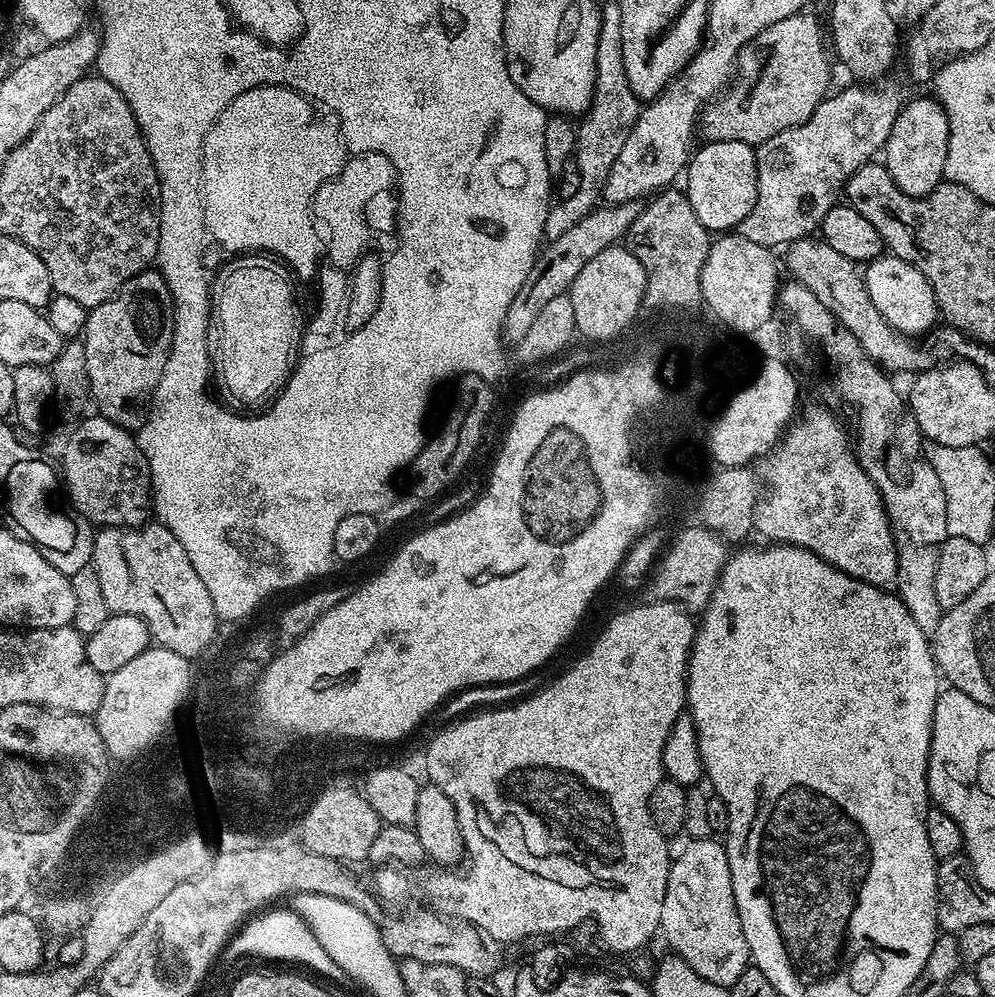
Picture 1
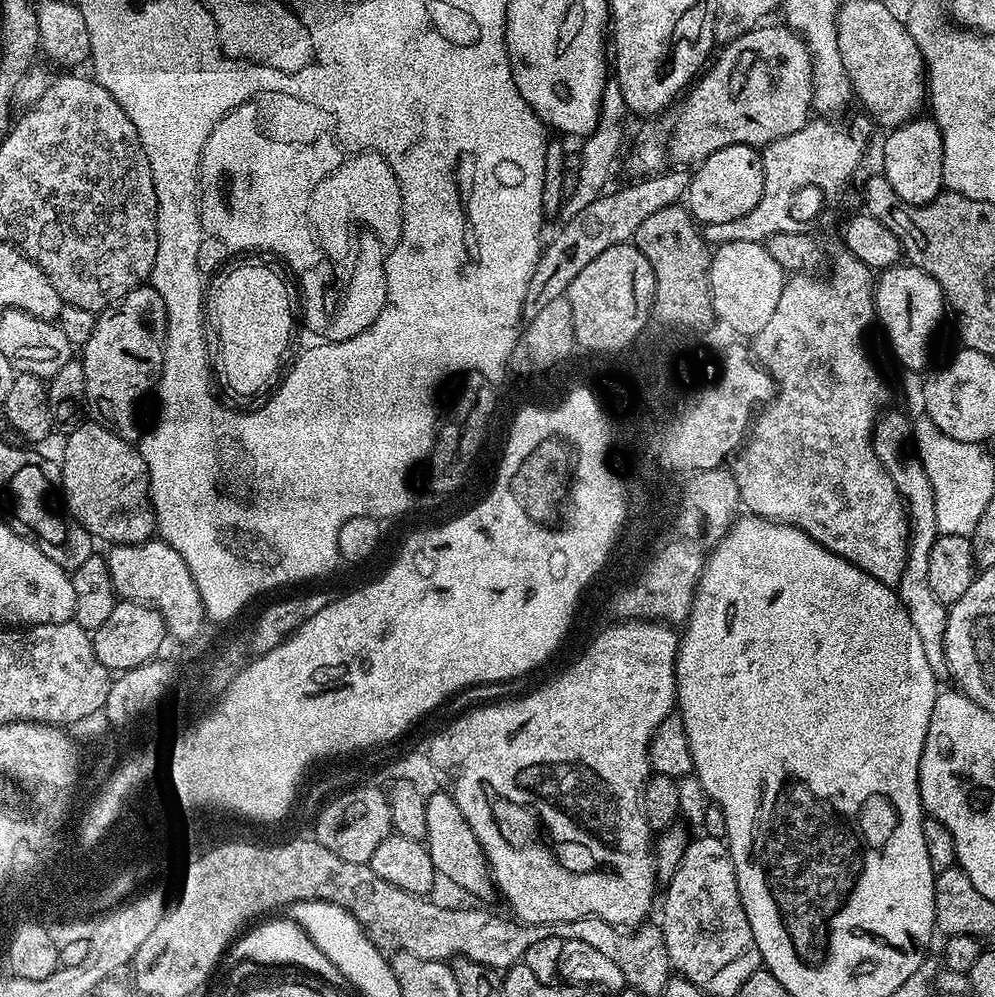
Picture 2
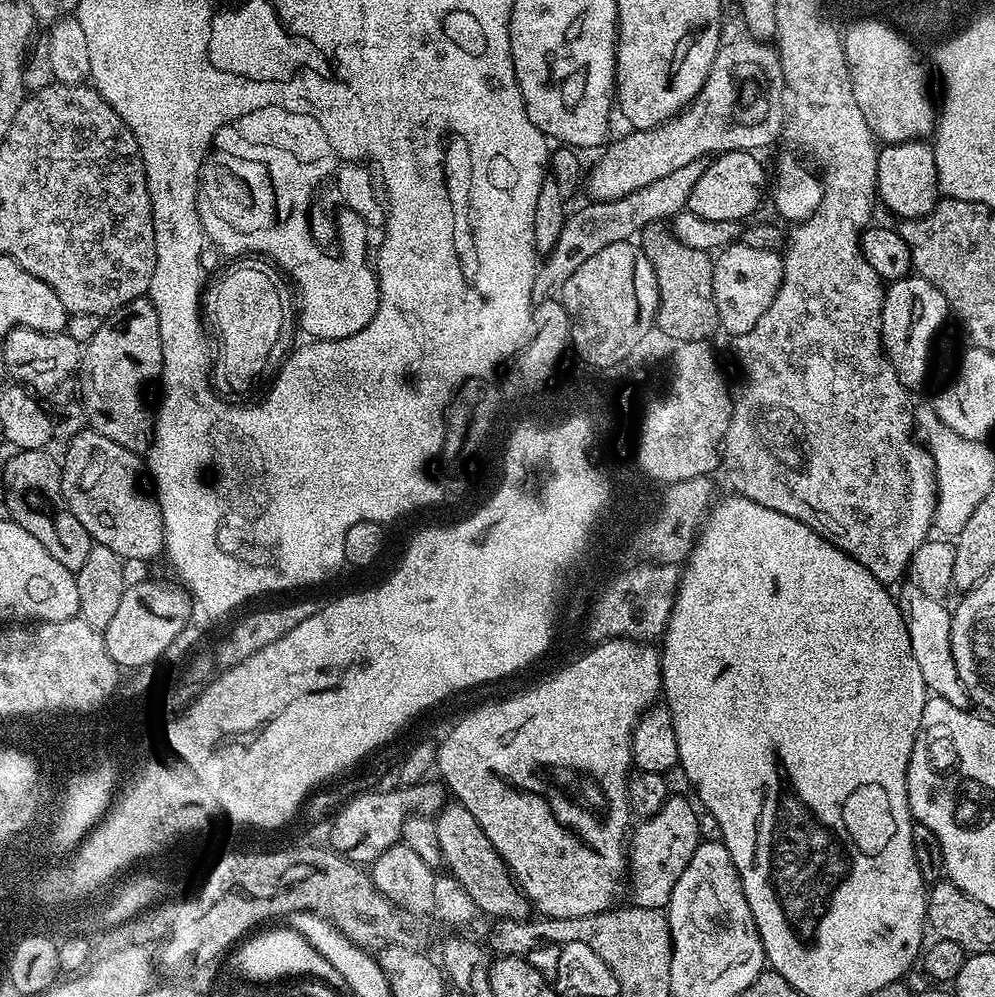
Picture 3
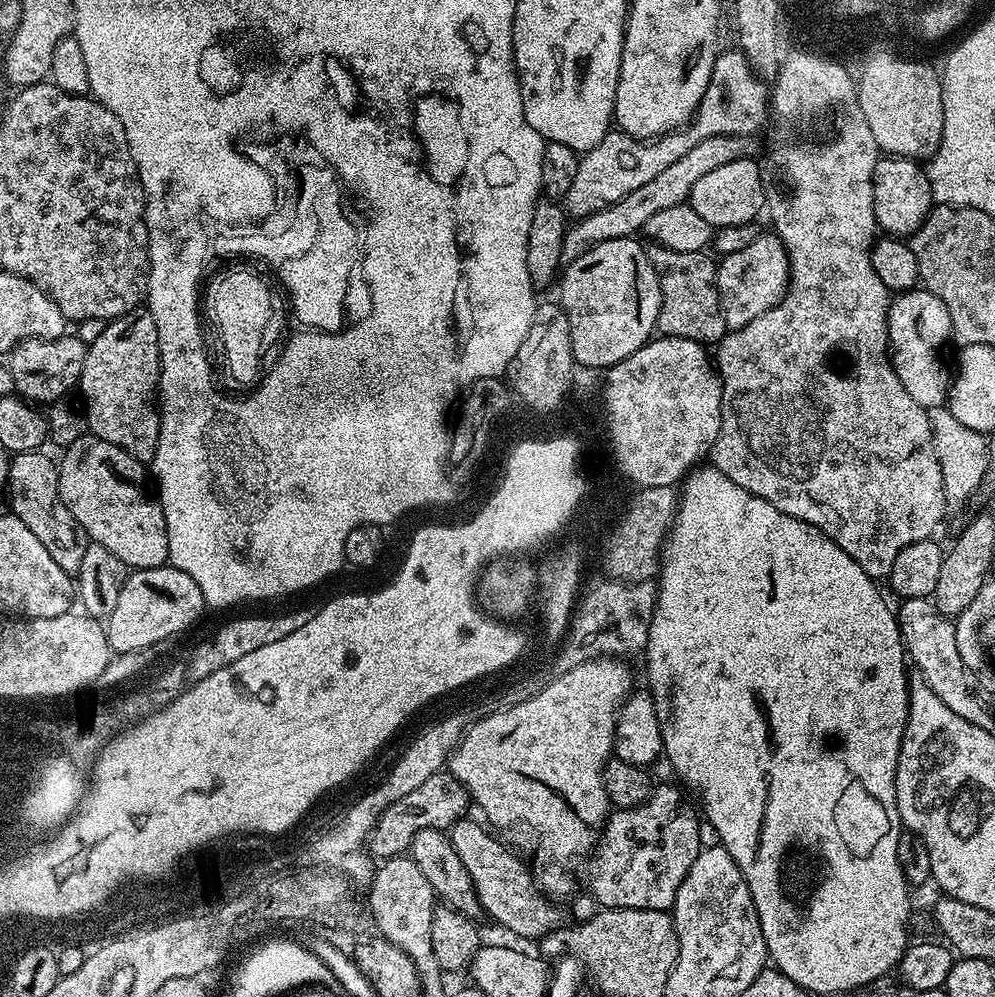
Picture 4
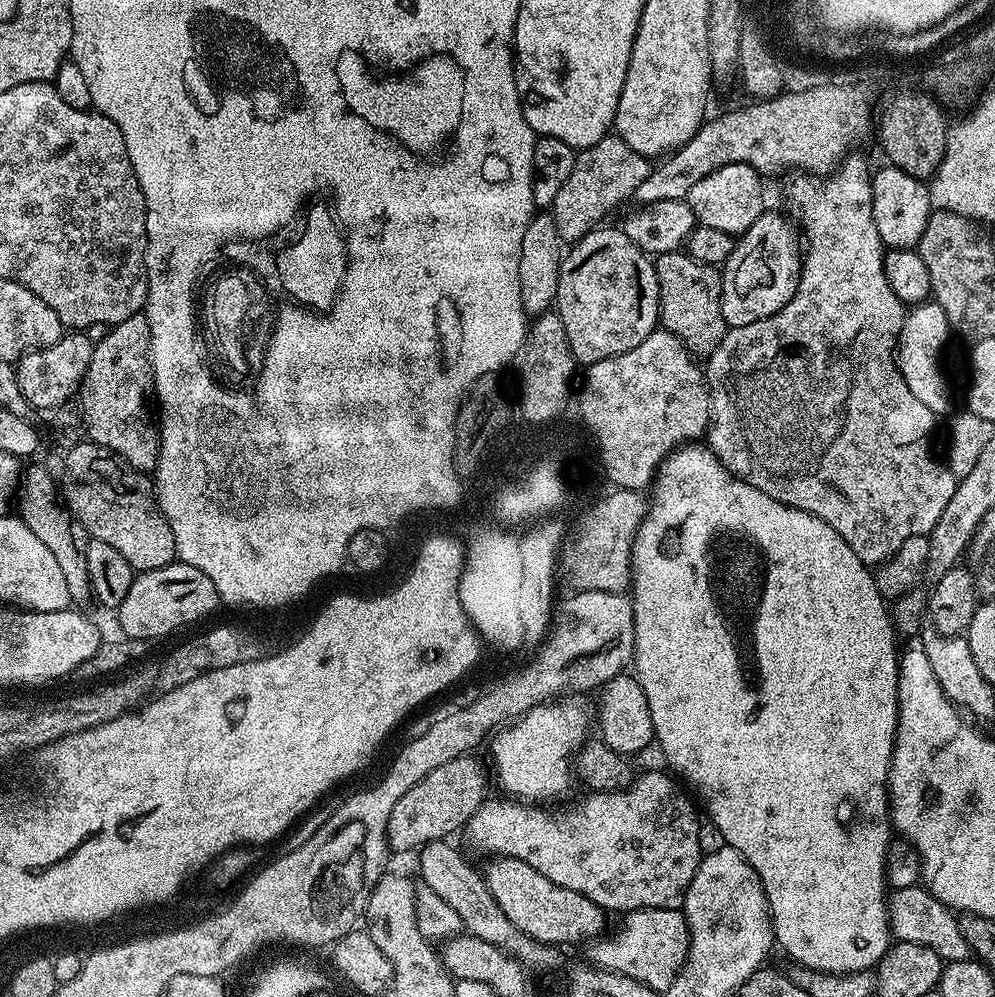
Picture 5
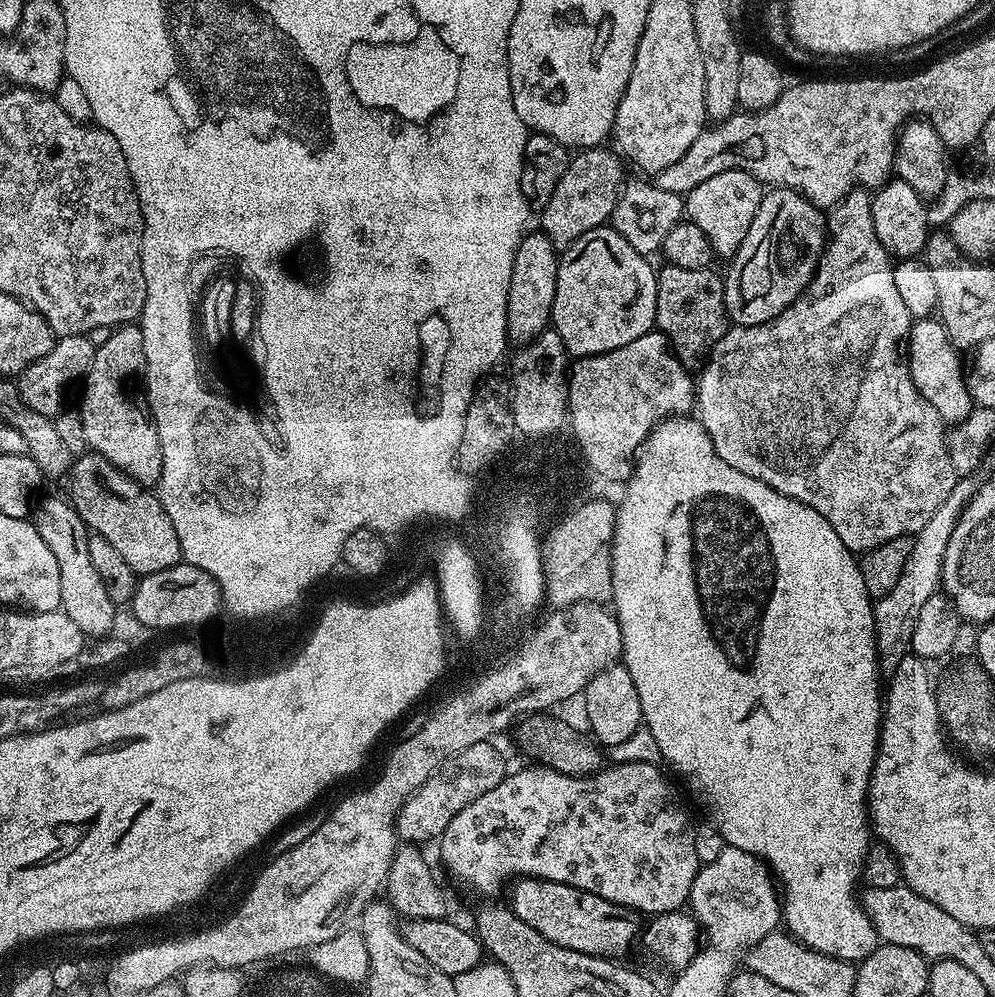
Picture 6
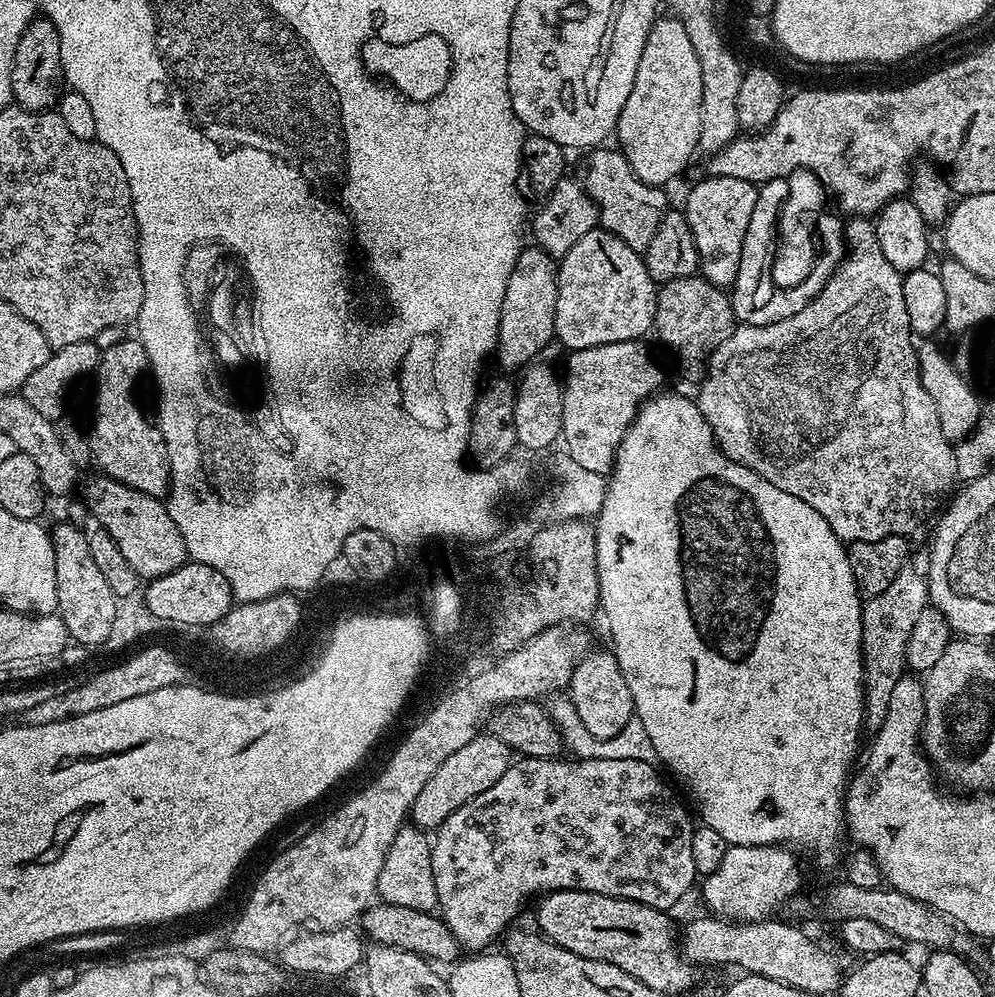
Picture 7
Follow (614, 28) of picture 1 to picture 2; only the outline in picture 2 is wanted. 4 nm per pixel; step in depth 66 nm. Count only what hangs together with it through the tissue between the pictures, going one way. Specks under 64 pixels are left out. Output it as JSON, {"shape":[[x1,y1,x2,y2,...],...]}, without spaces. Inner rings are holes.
{"shape":[[609,82,604,85,602,102,600,103,600,121,596,124,588,136,583,137,580,148,580,162,578,162,578,182,574,192,566,197,563,204,560,205,558,213,561,221,574,218,574,214,586,210,590,202,594,202,599,196,604,195,609,187,608,179,612,176,612,171,616,168,616,159,620,156,620,147,624,144,624,119,629,119,630,113,626,106,626,98,622,98,622,90,615,82]]}

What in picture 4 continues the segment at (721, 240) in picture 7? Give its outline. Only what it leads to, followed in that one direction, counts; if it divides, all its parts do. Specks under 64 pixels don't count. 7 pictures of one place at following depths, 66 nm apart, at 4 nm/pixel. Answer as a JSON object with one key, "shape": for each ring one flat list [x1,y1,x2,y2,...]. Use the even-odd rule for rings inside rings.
{"shape":[[741,158,726,162,726,166,718,166,718,170,710,170,710,174,694,182,694,190,690,190,687,203,716,230,753,223,756,215,766,208,766,185,762,182,760,164,752,158]]}

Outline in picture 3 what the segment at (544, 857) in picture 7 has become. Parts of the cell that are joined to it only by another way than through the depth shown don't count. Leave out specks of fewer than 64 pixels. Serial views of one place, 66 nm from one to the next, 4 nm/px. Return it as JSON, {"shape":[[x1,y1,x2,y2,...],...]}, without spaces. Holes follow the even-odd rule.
{"shape":[[684,794,669,795,658,814,641,819,640,825,630,832,630,884,631,903,637,908,667,909,674,894,674,885,682,878,682,870,694,858,694,850,702,843,700,818,692,809,689,797]]}

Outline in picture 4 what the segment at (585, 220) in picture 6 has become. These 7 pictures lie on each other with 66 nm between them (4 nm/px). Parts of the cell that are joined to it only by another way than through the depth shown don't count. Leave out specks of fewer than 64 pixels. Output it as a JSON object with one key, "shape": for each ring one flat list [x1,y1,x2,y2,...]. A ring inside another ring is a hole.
{"shape":[[739,50,721,51,714,62,714,70,710,74,706,94,702,94,700,109,684,127,676,129,675,132,667,132,665,136,657,136,655,140,636,140,622,131,610,130,604,135,602,142,598,142,598,146,594,146,589,152,583,153,579,157,580,165,574,174,574,182,570,182,570,190,562,198,566,205,567,215,572,218,589,216,618,202,626,194,634,194,634,190,638,190,638,186,646,186,646,182,650,182,658,174,662,174,662,170,666,170,666,166,678,162,678,158,682,158,687,151,694,150,694,146,698,146,698,142,715,136,748,136,753,134,752,132,758,131,767,122,768,114,770,116,769,85,757,77,743,52]]}

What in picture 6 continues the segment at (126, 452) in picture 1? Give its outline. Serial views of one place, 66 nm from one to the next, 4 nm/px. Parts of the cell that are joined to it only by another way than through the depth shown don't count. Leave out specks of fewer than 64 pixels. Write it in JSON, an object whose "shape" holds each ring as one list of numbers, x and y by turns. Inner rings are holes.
{"shape":[[91,450,73,459,67,480,66,496,73,510,89,530,106,538,106,542,122,554,123,560,129,564,130,570,136,572,137,577,149,576,181,563,178,533,174,531,174,522,170,522,170,514,166,514,155,491,130,478]]}

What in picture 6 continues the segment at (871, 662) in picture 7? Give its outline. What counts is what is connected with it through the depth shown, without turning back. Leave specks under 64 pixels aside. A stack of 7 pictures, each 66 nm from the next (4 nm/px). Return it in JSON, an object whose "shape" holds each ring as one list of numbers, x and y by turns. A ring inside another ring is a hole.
{"shape":[[972,478,957,479,954,490,934,510,934,518,922,526,920,532,915,533,912,542,912,553,906,562,906,570,902,570,902,578,898,580,898,586,890,590,890,594,879,597,875,601,872,613,876,623,876,652,880,655,880,667,885,673,892,673,902,662,904,656,909,655,912,646,914,626,918,626,918,614,922,611,922,605,926,598,937,595,941,587,940,575,942,574,942,562,946,558,946,546,950,546,950,538,956,529,956,523,964,513,964,507,976,494,977,481]]}

